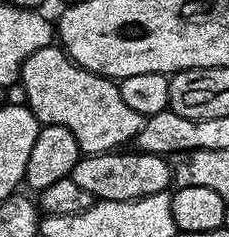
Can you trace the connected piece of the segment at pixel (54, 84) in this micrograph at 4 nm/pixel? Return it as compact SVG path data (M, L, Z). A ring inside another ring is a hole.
M57 44L40 47L40 51L32 51L32 55L24 59L21 85L26 96L24 104L34 112L39 126L68 127L68 131L76 135L76 143L83 154L121 150L128 141L133 142L142 130L143 117L124 103L117 84L111 78L80 67Z

